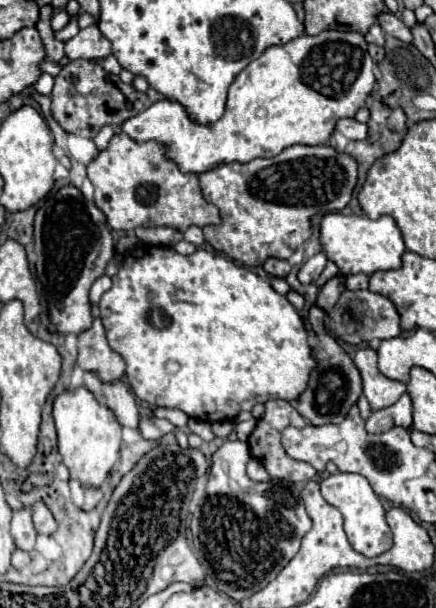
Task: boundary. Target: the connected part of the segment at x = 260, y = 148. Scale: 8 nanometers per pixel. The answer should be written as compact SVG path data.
M327 29L319 35L301 35L297 39L291 39L285 45L273 45L263 51L263 55L255 61L251 61L231 83L229 97L227 97L227 109L225 115L211 123L201 125L189 117L189 113L183 109L177 101L157 101L149 109L141 111L133 119L127 119L123 123L123 131L135 139L135 141L157 141L161 145L167 145L167 155L181 167L185 173L203 173L213 167L219 167L223 163L241 161L247 163L255 157L273 157L281 153L285 147L291 145L323 145L331 139L335 125L343 117L355 117L355 113L365 107L365 99L373 91L375 85L375 61L371 59L367 51L367 41L361 33L355 31L335 31Z

